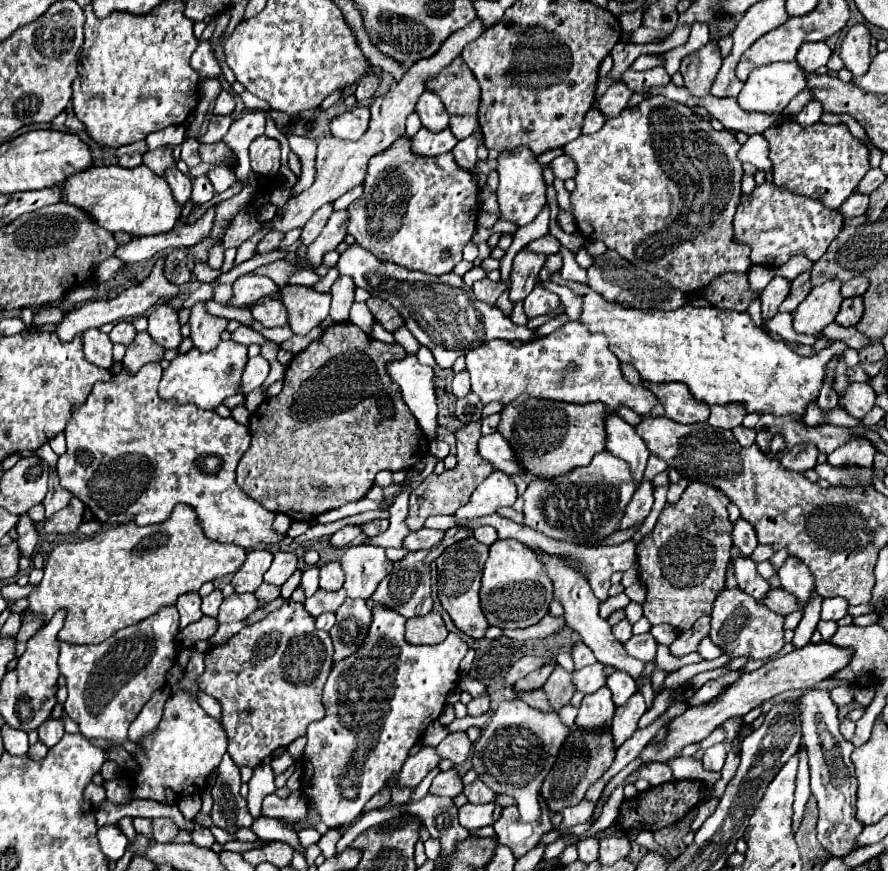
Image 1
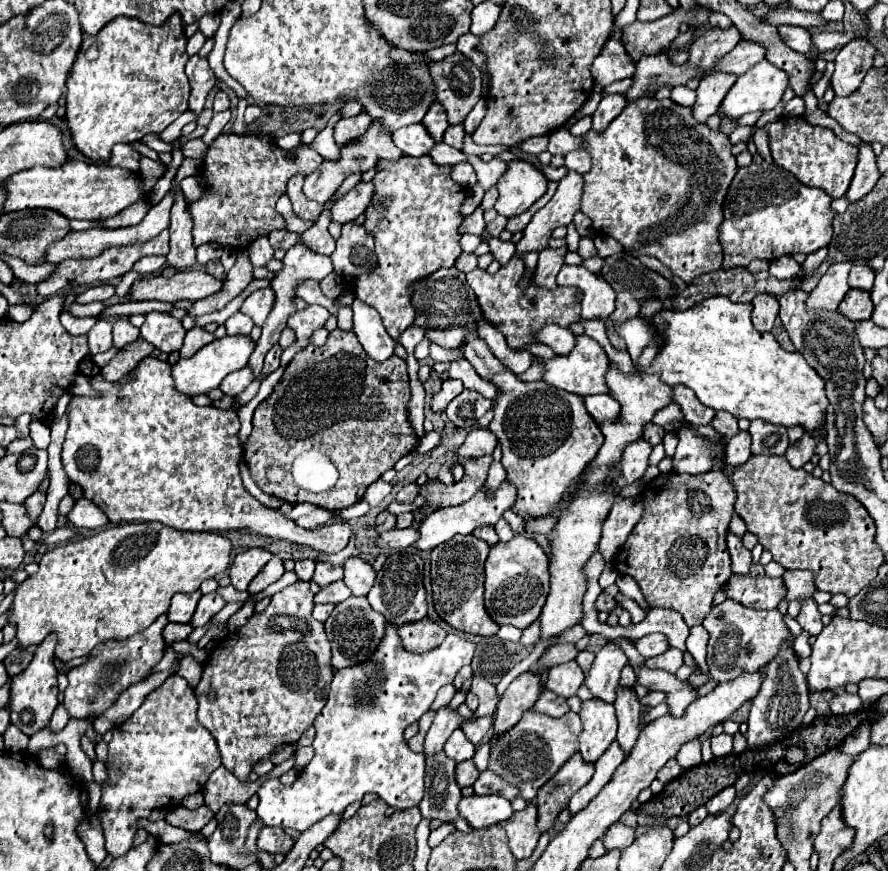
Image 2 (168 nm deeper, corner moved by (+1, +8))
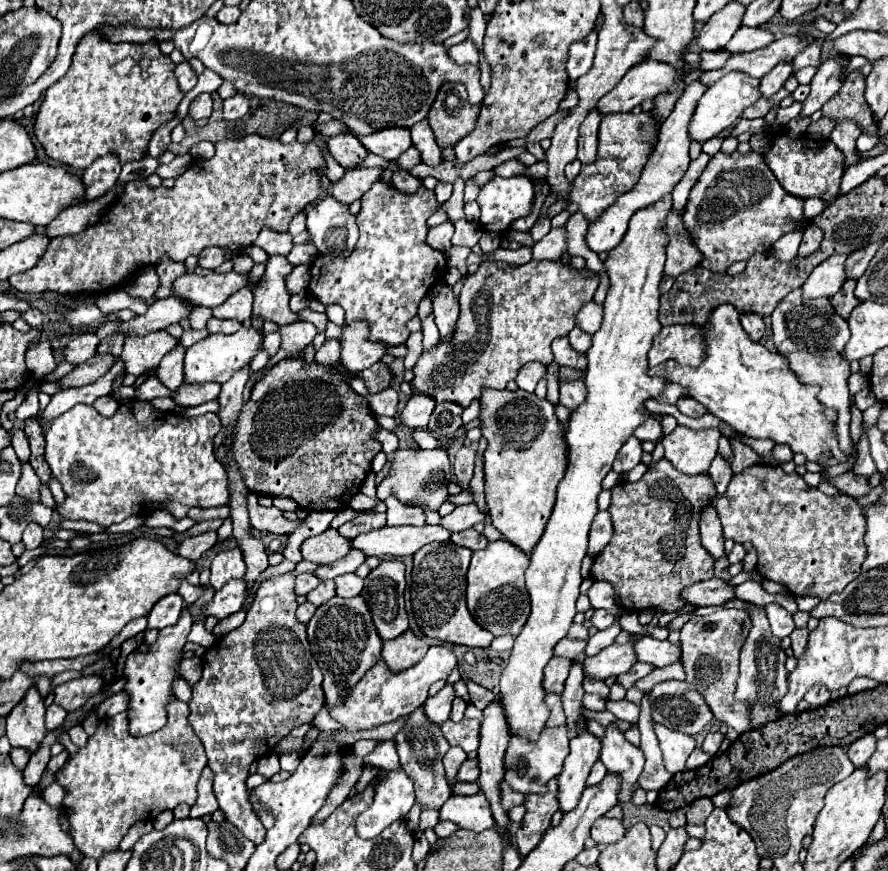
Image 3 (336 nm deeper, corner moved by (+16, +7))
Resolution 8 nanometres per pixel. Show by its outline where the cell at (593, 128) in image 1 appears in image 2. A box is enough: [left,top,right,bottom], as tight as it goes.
[570,116,592,136]

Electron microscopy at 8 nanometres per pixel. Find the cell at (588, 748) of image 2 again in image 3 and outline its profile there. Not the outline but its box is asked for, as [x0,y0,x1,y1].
[558,725,600,813]

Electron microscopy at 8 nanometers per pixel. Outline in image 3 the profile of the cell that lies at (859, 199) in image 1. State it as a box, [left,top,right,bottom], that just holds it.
[830,121,862,167]

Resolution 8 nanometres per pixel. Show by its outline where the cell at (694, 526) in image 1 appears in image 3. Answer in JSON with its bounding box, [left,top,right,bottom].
[590,459,716,611]

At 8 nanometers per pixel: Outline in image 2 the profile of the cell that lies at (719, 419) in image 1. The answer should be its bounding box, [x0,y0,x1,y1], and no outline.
[711,412,739,438]

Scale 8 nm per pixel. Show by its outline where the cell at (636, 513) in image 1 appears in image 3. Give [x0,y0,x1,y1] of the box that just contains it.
[588,511,612,557]

